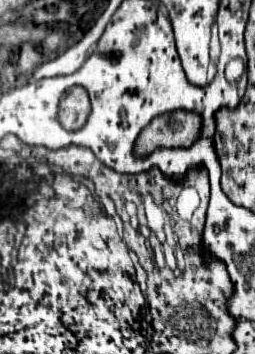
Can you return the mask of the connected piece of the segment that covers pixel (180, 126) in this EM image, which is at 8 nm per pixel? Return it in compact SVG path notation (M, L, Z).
M172 111L156 117L142 129L134 143L136 157L148 157L160 147L190 147L202 135L202 115L190 111Z

